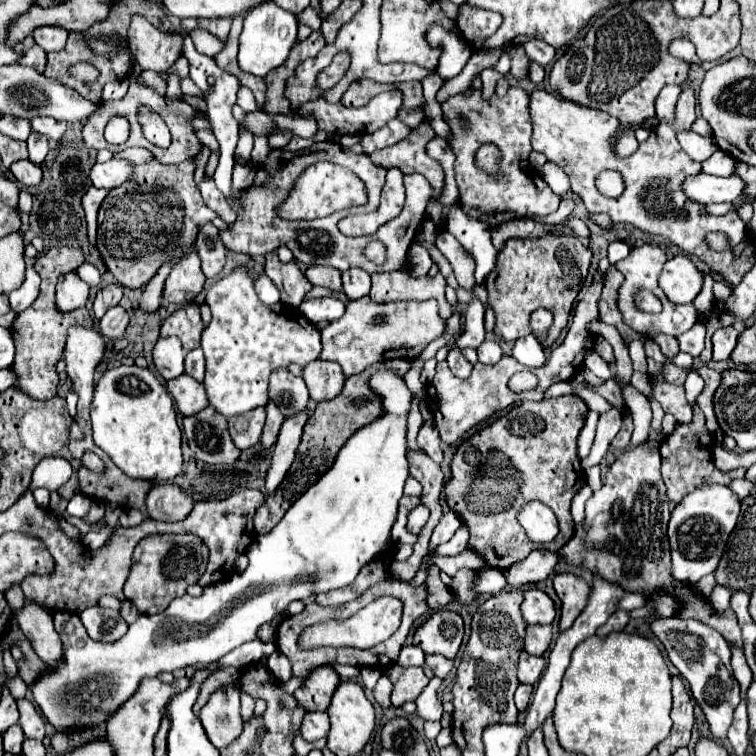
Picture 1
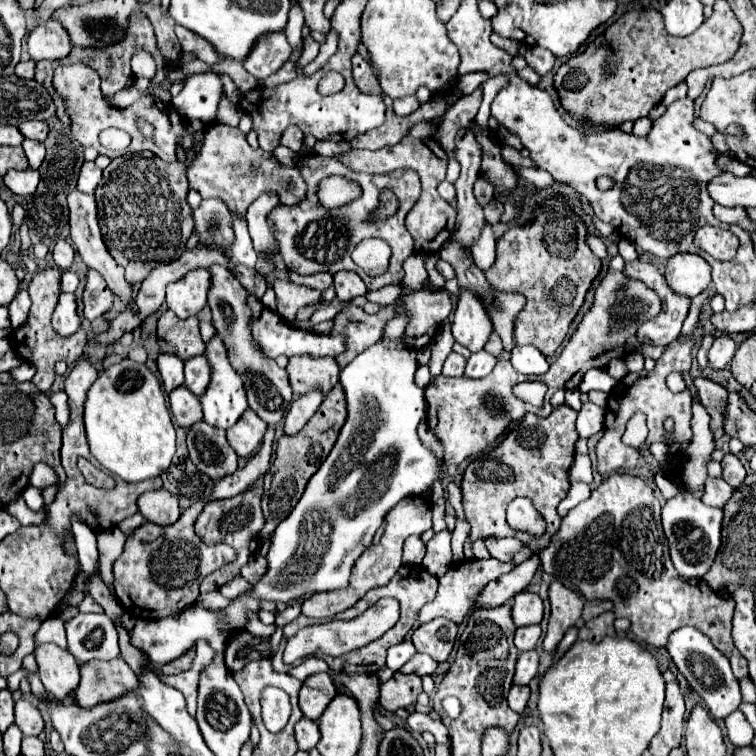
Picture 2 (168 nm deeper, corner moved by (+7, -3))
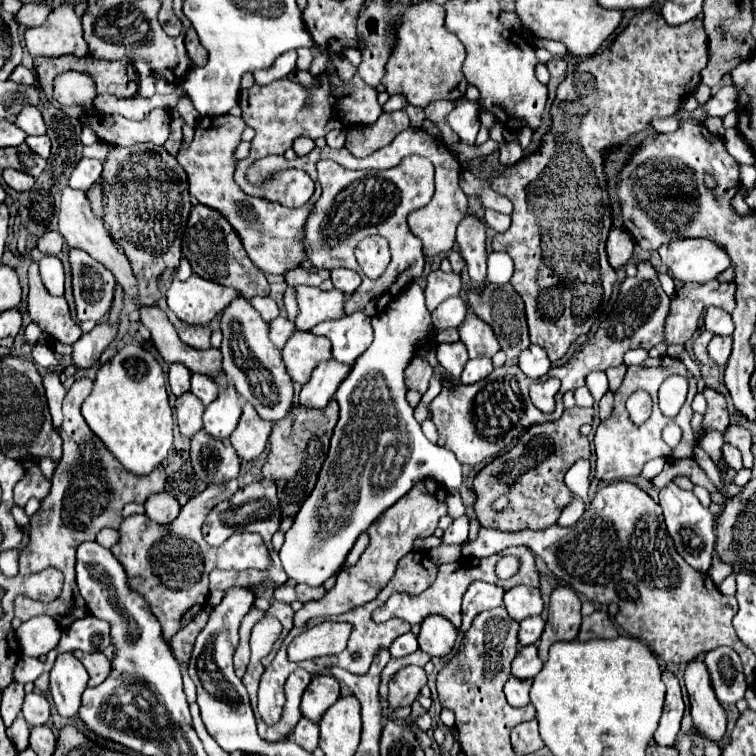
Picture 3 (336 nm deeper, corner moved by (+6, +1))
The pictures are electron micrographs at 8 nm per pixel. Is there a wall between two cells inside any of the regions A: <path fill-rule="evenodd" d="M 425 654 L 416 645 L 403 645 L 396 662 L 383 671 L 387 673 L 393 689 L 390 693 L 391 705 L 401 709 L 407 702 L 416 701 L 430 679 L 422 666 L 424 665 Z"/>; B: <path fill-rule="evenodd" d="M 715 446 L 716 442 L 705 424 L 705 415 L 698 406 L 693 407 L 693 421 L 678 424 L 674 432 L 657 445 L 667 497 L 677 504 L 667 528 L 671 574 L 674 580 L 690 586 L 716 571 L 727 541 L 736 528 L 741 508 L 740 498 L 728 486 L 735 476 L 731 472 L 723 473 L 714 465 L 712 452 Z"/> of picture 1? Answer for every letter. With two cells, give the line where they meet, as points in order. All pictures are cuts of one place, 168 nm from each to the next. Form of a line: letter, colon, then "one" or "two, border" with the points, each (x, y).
A: two, border (394, 662), (402, 666), (421, 666)
B: two, border (727, 486), (714, 483), (699, 485), (676, 503)

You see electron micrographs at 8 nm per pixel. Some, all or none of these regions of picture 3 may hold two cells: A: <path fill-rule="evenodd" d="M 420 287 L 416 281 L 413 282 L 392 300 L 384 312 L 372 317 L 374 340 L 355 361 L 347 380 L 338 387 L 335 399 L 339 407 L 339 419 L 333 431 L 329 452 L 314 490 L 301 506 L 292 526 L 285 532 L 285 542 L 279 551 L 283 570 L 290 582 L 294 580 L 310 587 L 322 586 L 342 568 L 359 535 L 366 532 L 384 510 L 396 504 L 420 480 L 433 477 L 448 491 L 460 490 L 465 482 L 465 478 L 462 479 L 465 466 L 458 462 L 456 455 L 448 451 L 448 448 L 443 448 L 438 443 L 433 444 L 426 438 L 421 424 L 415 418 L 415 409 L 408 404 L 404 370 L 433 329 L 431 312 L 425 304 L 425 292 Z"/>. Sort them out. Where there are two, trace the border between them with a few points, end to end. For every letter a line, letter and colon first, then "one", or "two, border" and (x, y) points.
A: one

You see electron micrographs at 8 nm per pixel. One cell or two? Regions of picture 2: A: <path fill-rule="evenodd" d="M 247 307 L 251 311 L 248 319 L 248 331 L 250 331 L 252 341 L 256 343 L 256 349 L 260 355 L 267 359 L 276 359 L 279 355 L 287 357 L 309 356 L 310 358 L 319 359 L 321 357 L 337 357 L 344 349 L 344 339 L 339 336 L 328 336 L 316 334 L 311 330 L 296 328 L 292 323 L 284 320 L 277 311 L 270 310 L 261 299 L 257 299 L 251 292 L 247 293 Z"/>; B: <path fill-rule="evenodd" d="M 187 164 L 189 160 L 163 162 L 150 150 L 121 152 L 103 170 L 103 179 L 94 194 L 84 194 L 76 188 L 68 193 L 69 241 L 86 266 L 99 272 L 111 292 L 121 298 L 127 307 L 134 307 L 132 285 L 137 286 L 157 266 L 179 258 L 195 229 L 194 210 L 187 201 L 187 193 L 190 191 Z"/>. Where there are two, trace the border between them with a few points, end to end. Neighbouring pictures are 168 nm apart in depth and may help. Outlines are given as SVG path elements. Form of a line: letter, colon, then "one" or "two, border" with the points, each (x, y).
A: one
B: two, border (94, 194), (97, 225), (102, 242), (108, 254), (123, 269), (124, 279), (131, 285)

